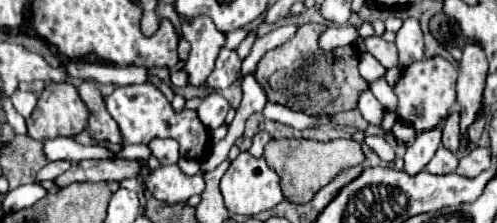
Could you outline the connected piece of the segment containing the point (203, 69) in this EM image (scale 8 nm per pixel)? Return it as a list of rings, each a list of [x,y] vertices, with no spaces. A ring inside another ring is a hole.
[[[198,17],[198,21],[192,21],[190,25],[182,23],[182,37],[190,43],[190,55],[184,63],[188,85],[200,87],[212,73],[214,61],[226,37],[208,17]]]

